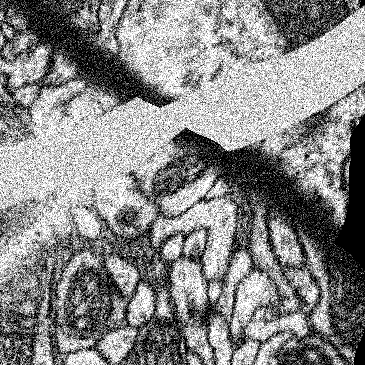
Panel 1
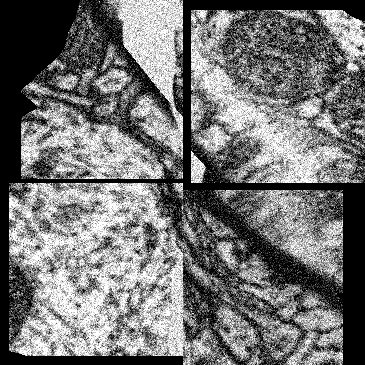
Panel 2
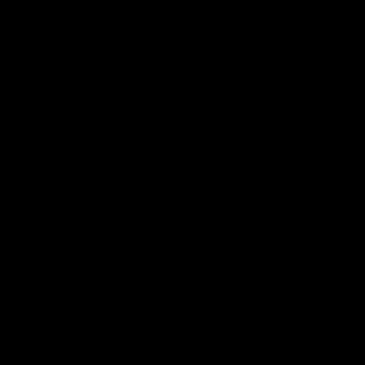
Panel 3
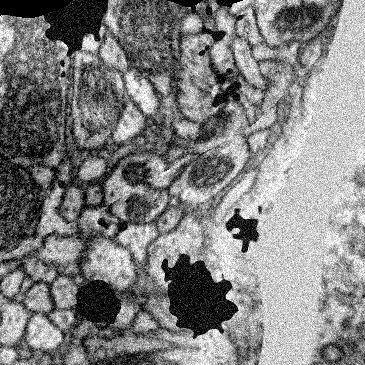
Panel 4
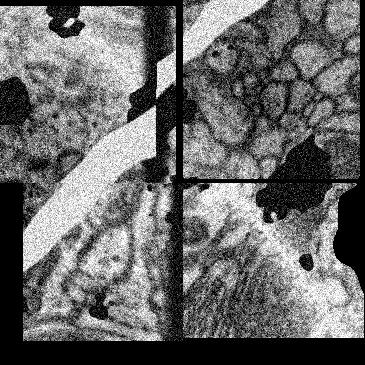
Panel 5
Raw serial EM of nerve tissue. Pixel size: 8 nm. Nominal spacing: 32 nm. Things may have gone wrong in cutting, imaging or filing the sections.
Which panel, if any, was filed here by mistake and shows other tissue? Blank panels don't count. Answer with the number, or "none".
none

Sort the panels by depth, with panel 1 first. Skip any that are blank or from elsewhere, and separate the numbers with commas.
1, 4, 5, 2

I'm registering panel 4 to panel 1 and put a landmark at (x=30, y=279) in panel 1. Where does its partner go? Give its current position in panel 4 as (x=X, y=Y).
(x=46, y=119)

